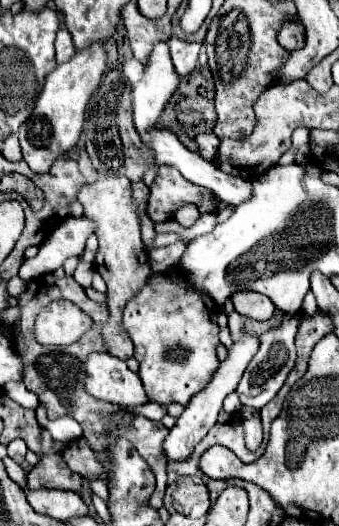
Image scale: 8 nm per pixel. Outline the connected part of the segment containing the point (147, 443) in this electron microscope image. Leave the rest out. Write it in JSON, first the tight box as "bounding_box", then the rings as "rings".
{"bounding_box":[113,414,169,510],"rings":[[[135,414],[133,424],[121,424],[121,428],[117,428],[117,432],[113,432],[113,438],[125,436],[127,440],[131,440],[135,444],[135,448],[139,450],[139,454],[145,456],[149,466],[155,470],[157,488],[149,500],[149,506],[155,510],[163,506],[163,494],[165,494],[165,486],[167,486],[167,474],[165,474],[167,462],[163,460],[163,450],[161,450],[167,434],[169,434],[169,430],[161,422],[153,422],[139,414]]]}

